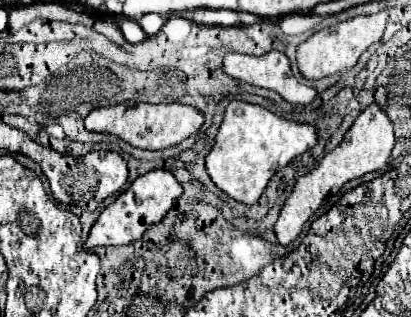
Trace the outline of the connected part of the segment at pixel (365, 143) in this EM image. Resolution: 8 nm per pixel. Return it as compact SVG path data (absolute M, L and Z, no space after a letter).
M370 104L354 120L354 124L348 128L348 132L344 134L344 140L332 152L328 152L312 172L308 172L306 176L296 180L294 190L288 196L288 200L284 202L284 206L280 210L280 216L274 224L274 234L276 234L278 242L282 246L288 246L292 240L296 240L298 234L302 232L302 226L308 222L308 218L324 204L324 200L330 194L340 192L340 188L346 182L350 182L354 178L360 178L364 174L376 172L376 170L384 170L386 164L388 164L392 146L394 146L394 126L392 126L392 122L388 120L388 116L376 104Z

